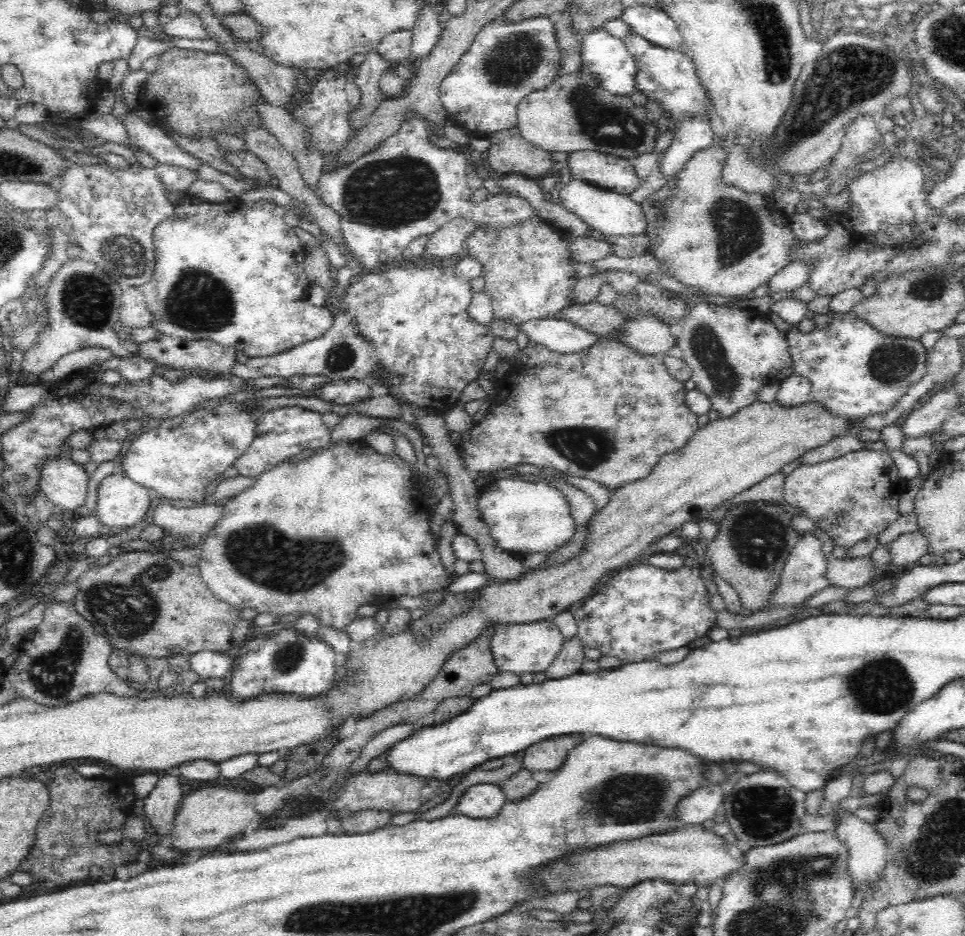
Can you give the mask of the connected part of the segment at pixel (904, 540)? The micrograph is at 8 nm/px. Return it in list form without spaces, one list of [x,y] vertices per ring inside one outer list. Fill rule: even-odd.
[[[917,529],[901,534],[890,544],[890,553],[894,565],[905,567],[918,563],[921,556],[929,552],[929,539]]]

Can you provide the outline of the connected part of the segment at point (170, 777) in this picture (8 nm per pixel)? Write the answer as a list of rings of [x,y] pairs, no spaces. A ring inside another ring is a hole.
[[[164,774],[158,777],[154,788],[146,794],[144,799],[143,812],[149,822],[160,835],[168,828],[172,816],[176,814],[179,804],[186,792],[182,792],[184,779],[174,774]]]

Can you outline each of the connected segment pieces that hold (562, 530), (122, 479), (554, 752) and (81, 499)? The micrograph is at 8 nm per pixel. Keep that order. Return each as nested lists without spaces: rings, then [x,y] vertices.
[[[516,477],[494,479],[479,490],[477,509],[491,537],[508,553],[551,553],[566,544],[576,529],[564,495],[546,482],[530,482]]]
[[[115,471],[99,484],[96,517],[100,523],[120,530],[138,526],[150,510],[150,489]]]
[[[582,735],[554,736],[553,738],[540,740],[530,744],[523,750],[523,766],[533,772],[538,770],[553,770],[577,744],[582,742]]]
[[[67,456],[51,460],[43,470],[40,486],[57,511],[72,510],[84,506],[88,496],[90,474],[84,465],[72,461]]]

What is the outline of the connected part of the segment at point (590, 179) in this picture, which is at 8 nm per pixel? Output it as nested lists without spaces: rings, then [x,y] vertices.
[[[578,151],[570,153],[568,161],[573,179],[598,189],[618,195],[630,195],[640,186],[633,164],[628,159],[592,151]]]

